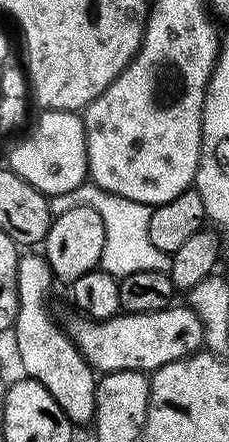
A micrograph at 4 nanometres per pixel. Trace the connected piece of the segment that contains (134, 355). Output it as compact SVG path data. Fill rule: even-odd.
M172 306L156 312L128 312L108 320L78 319L65 324L65 331L92 369L100 373L150 374L169 362L194 356L204 347L202 323L189 306Z

